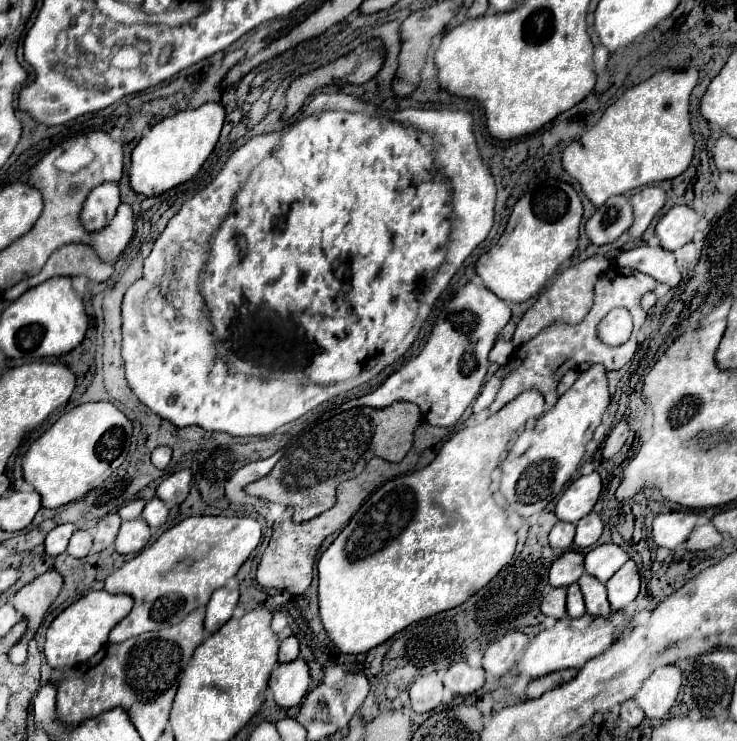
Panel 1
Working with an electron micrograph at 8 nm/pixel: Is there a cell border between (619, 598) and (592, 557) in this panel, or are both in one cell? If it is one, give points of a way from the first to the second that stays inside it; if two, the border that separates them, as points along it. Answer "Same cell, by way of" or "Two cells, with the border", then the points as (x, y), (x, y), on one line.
Two cells, with the border (605, 584), (608, 582), (608, 579), (611, 579), (620, 570), (620, 567), (622, 567), (622, 565), (625, 565), (629, 561)

